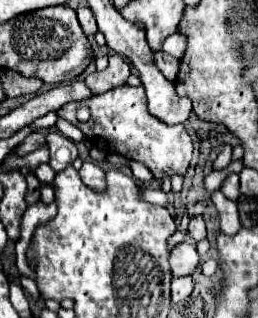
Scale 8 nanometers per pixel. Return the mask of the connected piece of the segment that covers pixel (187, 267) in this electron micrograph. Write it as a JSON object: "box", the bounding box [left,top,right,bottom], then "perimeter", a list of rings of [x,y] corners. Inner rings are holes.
{"box":[169,240,199,276],"perimeter":[[[185,240],[181,244],[177,244],[171,250],[169,256],[169,264],[171,264],[171,272],[173,276],[187,276],[193,274],[199,266],[199,254],[195,250],[195,244],[191,240]]]}

